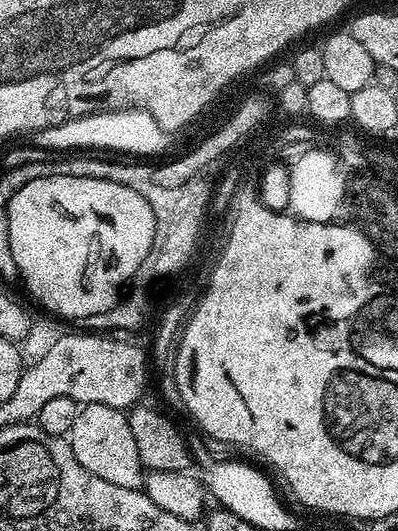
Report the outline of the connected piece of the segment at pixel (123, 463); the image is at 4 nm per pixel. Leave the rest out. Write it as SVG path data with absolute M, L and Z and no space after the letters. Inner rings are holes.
M102 403L84 404L78 410L75 425L71 425L67 438L71 453L75 453L75 461L79 461L87 473L95 473L95 477L103 477L103 481L111 481L111 485L123 485L123 489L142 486L143 468L139 461L139 449L135 449L129 417L122 408Z

